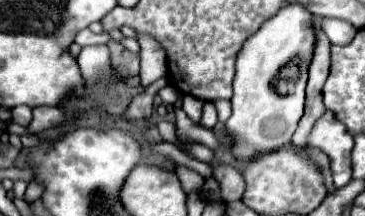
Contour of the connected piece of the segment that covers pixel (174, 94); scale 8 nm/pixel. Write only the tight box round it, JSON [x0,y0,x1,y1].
[158,85,180,105]

